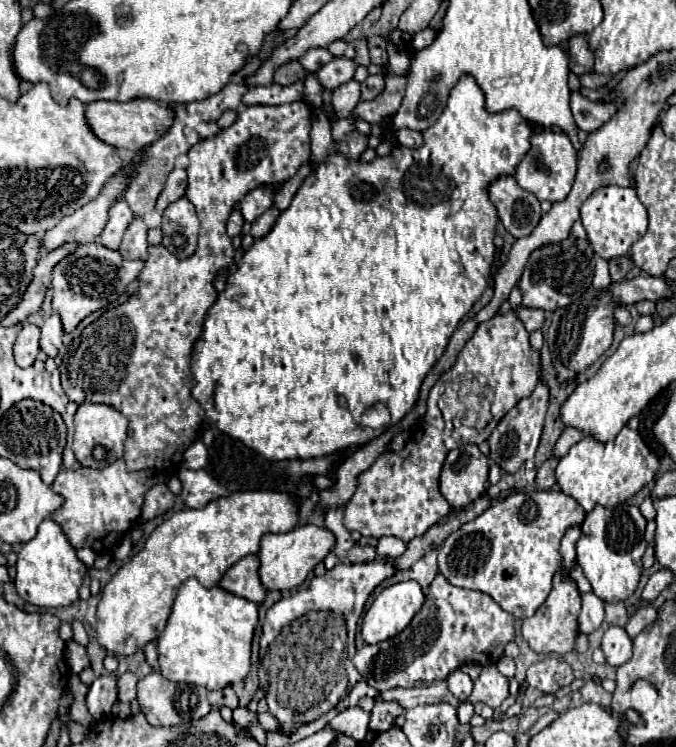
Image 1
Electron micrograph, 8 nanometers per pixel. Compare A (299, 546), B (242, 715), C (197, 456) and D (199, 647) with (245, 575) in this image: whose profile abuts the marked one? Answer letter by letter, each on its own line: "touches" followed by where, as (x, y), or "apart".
A: touches (259, 575)
B: apart
C: apart
D: touches (237, 595)

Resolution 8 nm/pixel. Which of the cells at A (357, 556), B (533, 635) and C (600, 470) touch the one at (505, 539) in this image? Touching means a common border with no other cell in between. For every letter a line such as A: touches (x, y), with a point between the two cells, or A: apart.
A: apart
B: touches (544, 600)
C: touches (575, 500)

